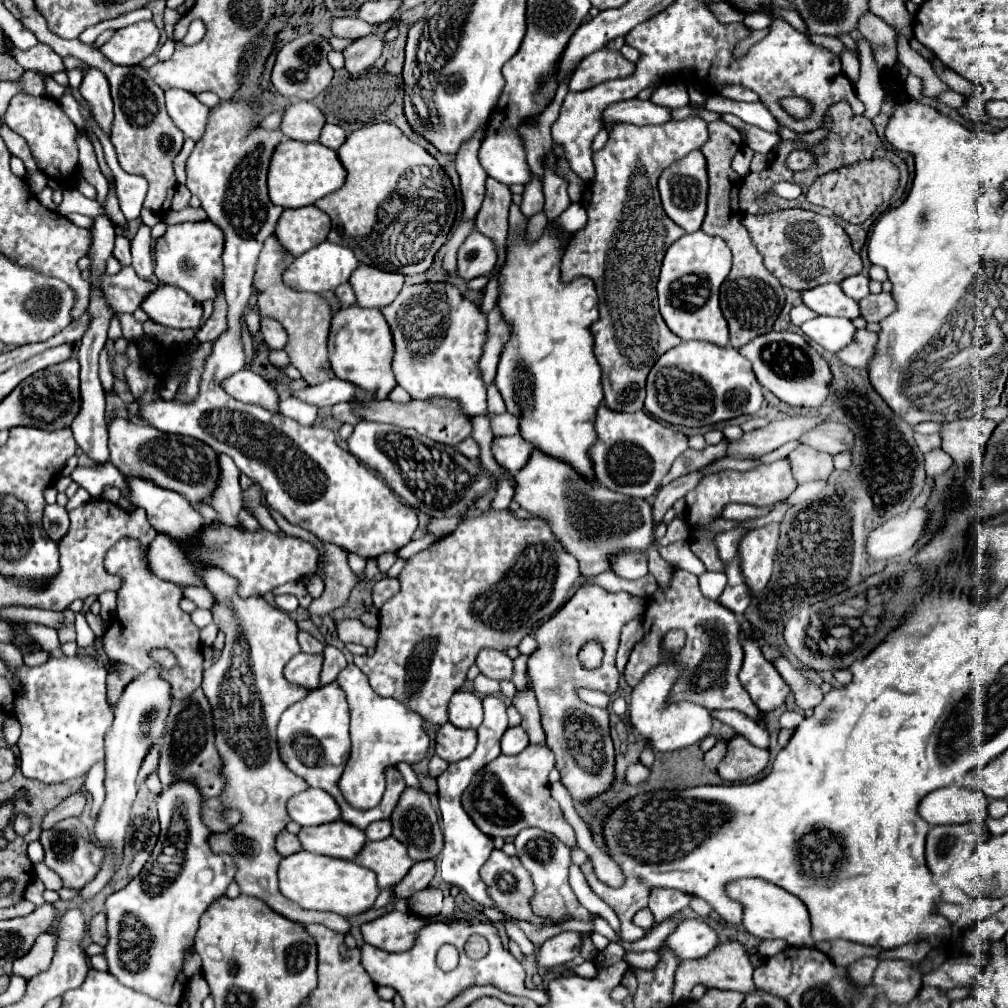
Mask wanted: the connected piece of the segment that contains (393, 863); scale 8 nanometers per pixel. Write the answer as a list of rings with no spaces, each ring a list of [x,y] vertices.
[[[388,836],[380,842],[366,842],[354,862],[376,872],[380,890],[394,888],[412,868],[408,850],[394,836]]]

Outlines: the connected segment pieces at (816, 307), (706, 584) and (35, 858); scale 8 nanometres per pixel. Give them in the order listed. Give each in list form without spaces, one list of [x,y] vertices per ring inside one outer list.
[[[822,284],[816,288],[810,288],[802,292],[802,302],[814,310],[816,314],[826,314],[826,316],[842,316],[842,318],[858,318],[860,308],[858,302],[844,296],[838,284]]]
[[[706,572],[698,580],[700,580],[700,588],[702,588],[704,596],[708,596],[712,600],[718,600],[726,588],[724,572]]]
[[[35,840],[28,845],[28,856],[33,864],[40,863],[44,860],[44,849],[39,840]]]

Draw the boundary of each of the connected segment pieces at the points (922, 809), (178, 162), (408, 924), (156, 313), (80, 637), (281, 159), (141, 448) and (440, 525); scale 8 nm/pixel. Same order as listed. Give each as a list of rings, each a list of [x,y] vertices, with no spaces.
[[[946,786],[928,792],[918,806],[920,816],[930,824],[962,824],[968,820],[984,822],[988,812],[988,798],[978,790],[962,786]]]
[[[186,140],[184,148],[180,150],[180,154],[174,160],[174,172],[176,172],[178,184],[186,184],[186,162],[188,162],[188,156],[192,154],[192,148],[194,148],[192,140]]]
[[[388,912],[372,922],[362,924],[362,936],[366,944],[372,944],[386,952],[408,952],[418,932],[428,926],[430,920],[412,912]]]
[[[158,286],[140,306],[154,322],[170,328],[196,330],[202,322],[202,308],[176,286]]]
[[[80,611],[75,613],[75,629],[77,633],[76,641],[78,647],[87,647],[94,641],[95,635],[89,627],[85,616],[82,615]]]
[[[284,140],[276,146],[268,166],[268,196],[282,208],[298,208],[314,204],[326,194],[338,190],[344,182],[344,168],[334,150],[324,148],[320,142]]]
[[[113,416],[108,424],[108,450],[110,462],[124,476],[142,476],[154,480],[162,488],[180,492],[192,504],[208,500],[208,492],[212,492],[212,484],[216,484],[216,452],[208,448],[208,444],[190,436],[166,434],[156,428]]]
[[[448,518],[448,520],[432,520],[428,528],[430,528],[432,534],[444,536],[444,534],[448,534],[448,532],[452,532],[456,528],[456,522],[458,522],[458,518],[456,520],[454,518]]]

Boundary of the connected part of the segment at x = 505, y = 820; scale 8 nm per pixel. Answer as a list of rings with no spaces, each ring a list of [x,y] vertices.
[[[530,744],[516,756],[498,756],[480,768],[462,794],[462,806],[474,824],[490,838],[514,838],[520,830],[536,826],[560,838],[570,850],[578,848],[574,828],[566,822],[562,808],[550,796],[548,774],[554,768],[554,754],[544,744]]]

